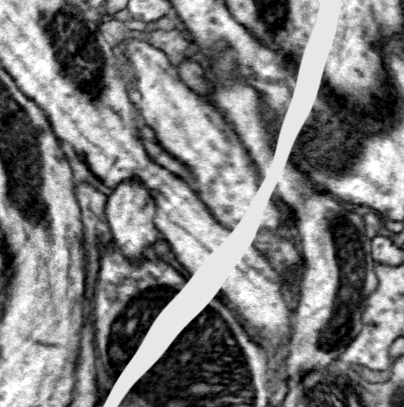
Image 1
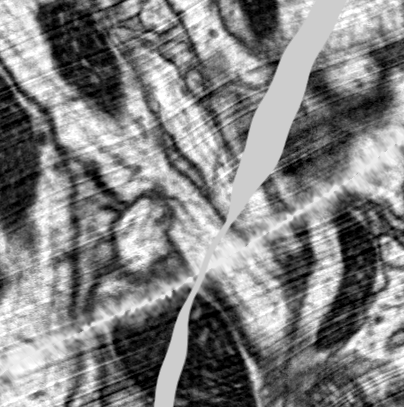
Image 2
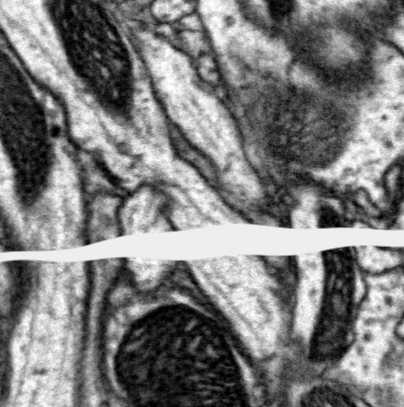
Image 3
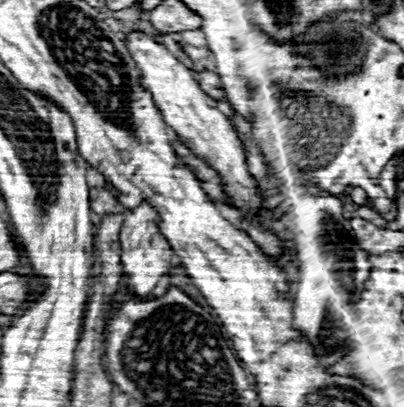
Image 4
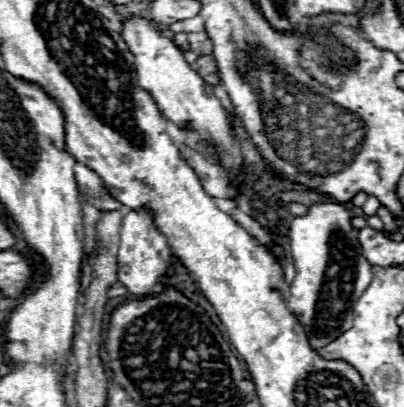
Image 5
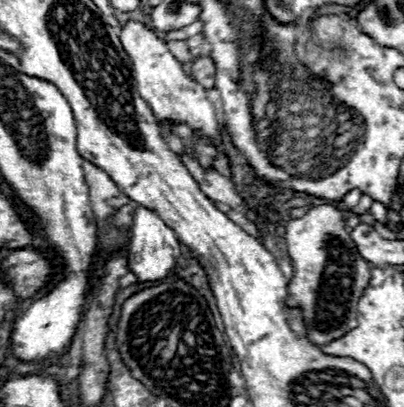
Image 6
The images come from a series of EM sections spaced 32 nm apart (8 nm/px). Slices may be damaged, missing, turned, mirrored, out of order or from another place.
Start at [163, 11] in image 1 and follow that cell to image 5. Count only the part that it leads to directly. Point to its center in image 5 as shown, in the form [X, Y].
[172, 6]

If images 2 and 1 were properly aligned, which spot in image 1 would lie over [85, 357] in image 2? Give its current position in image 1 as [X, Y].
[80, 371]

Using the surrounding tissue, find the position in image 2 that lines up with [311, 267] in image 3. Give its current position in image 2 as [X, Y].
[327, 258]

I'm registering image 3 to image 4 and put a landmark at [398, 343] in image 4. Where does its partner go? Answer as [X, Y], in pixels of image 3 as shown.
[389, 361]

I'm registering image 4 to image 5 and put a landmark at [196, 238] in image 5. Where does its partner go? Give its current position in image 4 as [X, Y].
[199, 243]

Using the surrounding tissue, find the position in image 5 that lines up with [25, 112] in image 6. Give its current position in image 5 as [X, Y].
[10, 111]

